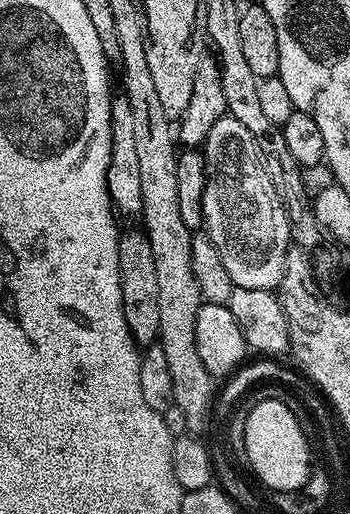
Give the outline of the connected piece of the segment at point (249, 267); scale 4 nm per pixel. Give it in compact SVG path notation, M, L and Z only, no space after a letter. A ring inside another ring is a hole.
M232 116L215 120L203 143L205 191L203 230L215 244L236 288L276 291L291 249L289 217L265 171L255 139Z

